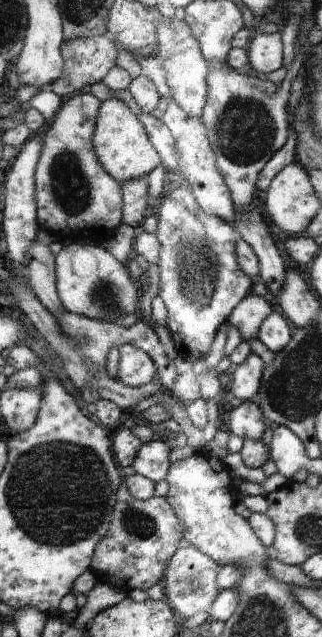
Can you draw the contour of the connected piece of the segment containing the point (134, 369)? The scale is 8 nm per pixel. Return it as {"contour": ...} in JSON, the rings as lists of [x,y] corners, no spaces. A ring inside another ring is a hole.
{"contour":[[[132,344],[120,346],[117,379],[126,386],[140,387],[146,385],[156,377],[158,369],[156,362],[140,348],[133,347]]]}

